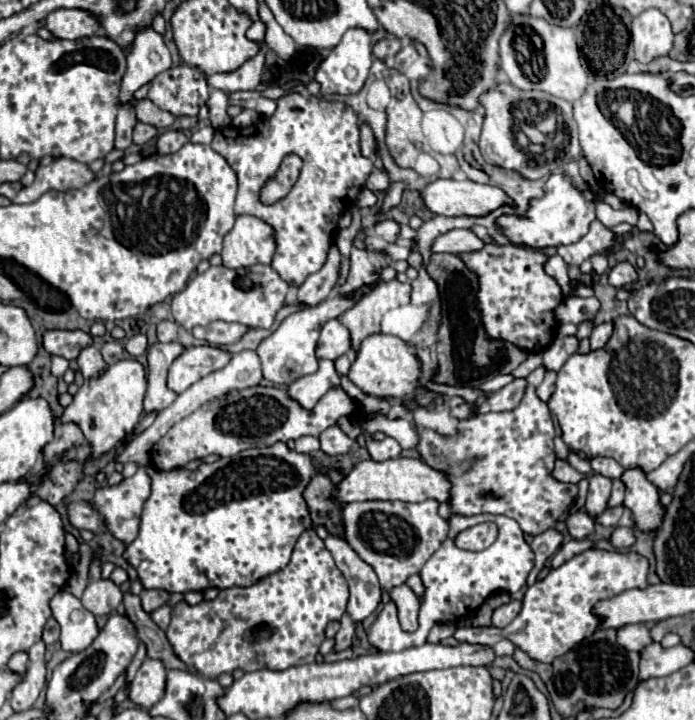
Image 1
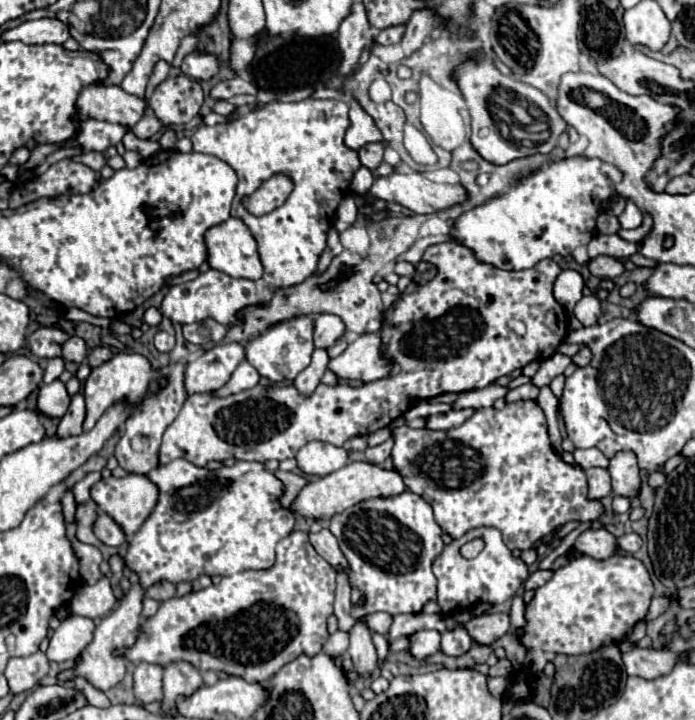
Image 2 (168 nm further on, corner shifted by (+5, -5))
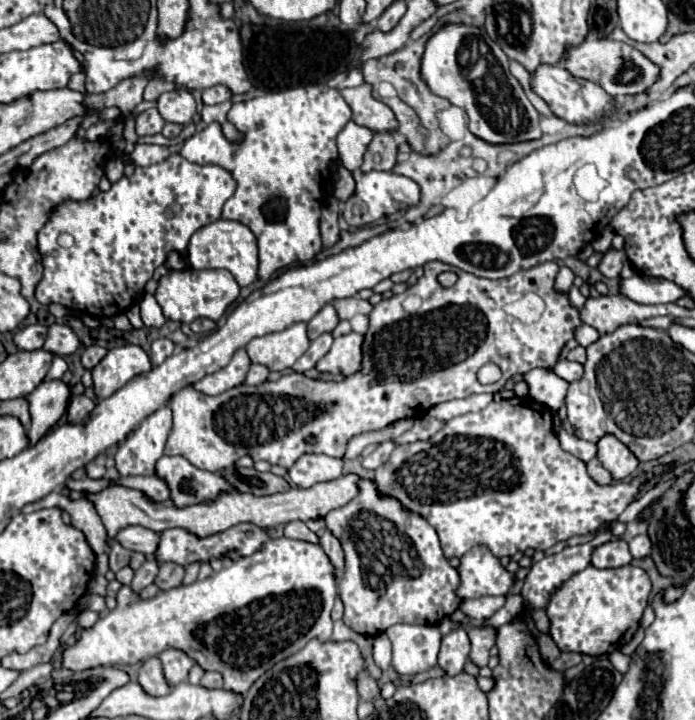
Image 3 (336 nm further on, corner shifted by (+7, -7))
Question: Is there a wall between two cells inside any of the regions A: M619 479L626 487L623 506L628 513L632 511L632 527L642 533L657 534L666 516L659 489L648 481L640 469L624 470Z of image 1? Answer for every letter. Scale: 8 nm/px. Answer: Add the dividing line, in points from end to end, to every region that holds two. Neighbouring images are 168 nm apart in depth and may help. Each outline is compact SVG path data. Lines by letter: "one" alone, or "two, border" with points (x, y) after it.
A: one

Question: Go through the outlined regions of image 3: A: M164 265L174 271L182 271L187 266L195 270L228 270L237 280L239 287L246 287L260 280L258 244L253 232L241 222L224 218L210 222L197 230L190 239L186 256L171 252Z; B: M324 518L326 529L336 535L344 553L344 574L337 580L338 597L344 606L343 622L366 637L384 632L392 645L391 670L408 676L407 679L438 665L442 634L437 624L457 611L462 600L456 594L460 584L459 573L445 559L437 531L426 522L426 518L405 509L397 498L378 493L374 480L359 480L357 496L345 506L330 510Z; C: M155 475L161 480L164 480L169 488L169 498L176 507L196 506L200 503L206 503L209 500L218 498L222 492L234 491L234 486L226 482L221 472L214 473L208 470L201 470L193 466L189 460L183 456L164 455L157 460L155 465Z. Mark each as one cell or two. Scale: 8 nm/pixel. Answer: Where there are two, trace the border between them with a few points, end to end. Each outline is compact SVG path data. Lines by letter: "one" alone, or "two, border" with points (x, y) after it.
A: one
B: two, border (436, 625), (398, 622), (393, 623), (383, 631)
C: one

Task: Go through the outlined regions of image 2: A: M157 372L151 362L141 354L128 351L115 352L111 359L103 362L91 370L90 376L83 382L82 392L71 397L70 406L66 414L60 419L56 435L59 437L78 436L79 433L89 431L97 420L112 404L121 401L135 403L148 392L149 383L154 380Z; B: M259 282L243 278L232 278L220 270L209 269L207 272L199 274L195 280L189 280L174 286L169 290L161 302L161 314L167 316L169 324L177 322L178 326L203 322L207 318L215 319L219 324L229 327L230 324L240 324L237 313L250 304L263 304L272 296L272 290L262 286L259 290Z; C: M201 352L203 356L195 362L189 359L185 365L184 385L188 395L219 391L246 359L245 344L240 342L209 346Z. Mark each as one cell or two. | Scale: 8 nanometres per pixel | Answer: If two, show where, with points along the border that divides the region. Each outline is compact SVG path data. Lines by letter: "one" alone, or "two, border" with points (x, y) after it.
A: two, border (82, 392), (85, 403), (85, 417), (82, 424), (84, 430)
B: one
C: one

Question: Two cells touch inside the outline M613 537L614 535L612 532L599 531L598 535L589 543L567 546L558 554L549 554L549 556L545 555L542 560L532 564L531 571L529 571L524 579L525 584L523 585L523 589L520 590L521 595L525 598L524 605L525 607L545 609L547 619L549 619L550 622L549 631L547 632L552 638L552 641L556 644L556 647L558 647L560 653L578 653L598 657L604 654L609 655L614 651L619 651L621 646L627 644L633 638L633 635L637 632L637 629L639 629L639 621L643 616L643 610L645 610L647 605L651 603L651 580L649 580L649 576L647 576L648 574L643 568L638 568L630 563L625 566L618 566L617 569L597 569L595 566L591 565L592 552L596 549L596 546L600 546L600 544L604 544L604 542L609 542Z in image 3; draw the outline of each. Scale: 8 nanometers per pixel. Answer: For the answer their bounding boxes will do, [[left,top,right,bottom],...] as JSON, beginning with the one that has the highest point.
[[520,531,613,609],[545,564,651,657]]

